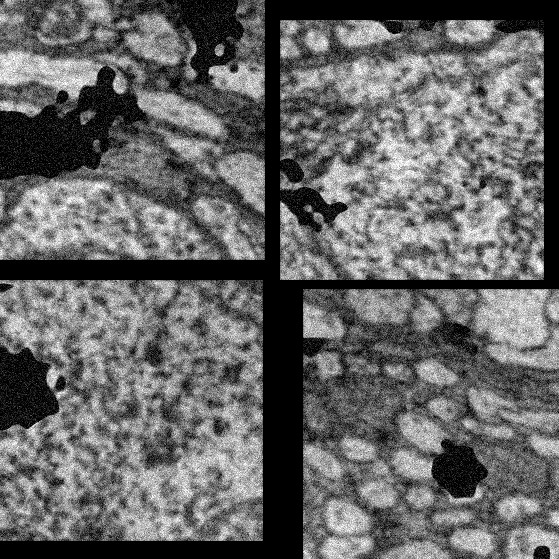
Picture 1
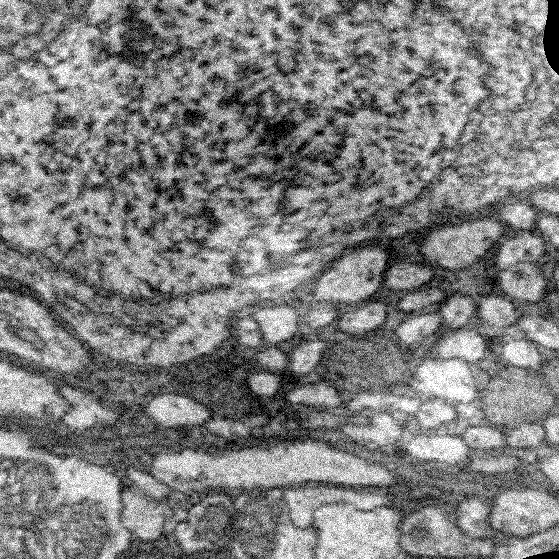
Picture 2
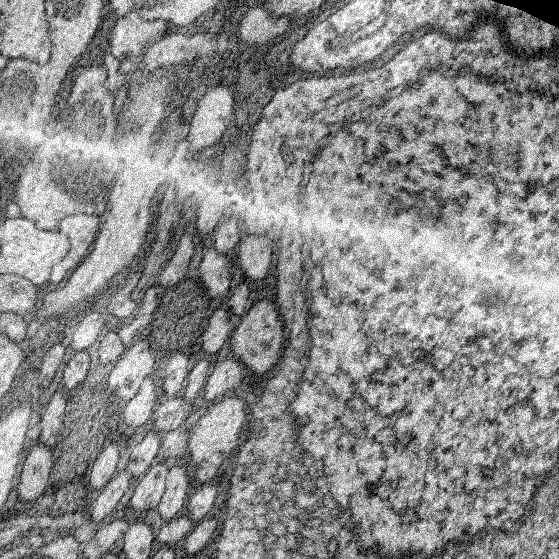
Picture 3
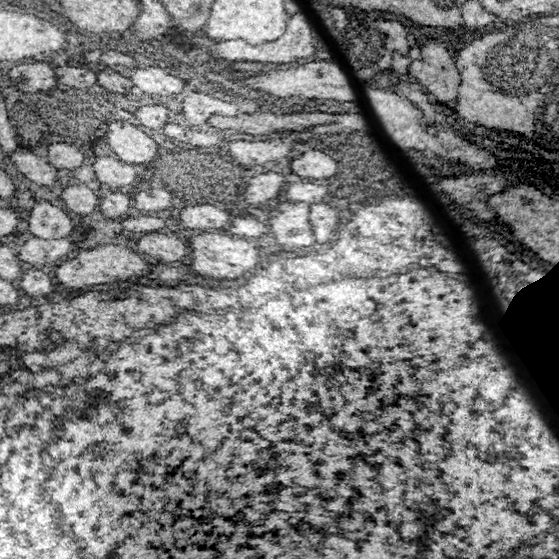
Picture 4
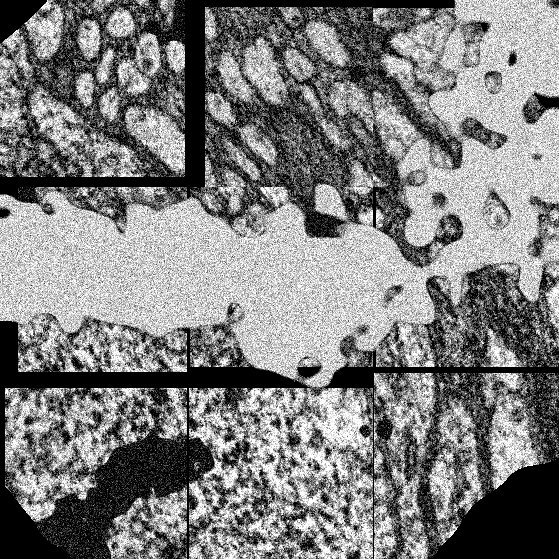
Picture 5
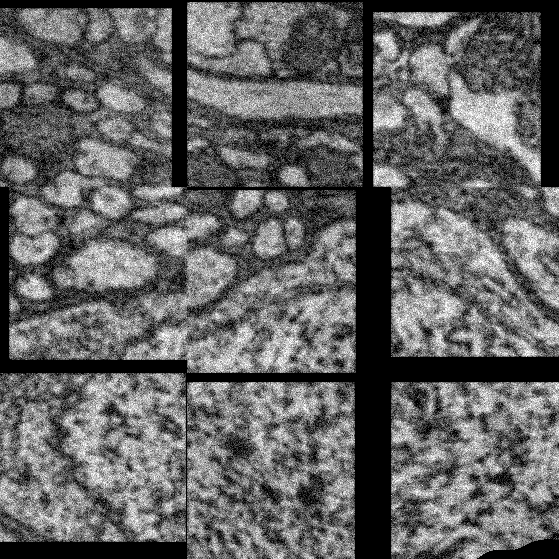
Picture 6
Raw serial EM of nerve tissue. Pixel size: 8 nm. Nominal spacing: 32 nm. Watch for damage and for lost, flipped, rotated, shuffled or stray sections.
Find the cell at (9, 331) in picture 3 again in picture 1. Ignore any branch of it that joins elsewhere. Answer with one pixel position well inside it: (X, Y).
(429, 317)

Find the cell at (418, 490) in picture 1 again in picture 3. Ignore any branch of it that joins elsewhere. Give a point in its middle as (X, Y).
(172, 413)

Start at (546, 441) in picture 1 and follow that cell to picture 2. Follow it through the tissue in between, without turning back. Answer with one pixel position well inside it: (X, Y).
(317, 393)

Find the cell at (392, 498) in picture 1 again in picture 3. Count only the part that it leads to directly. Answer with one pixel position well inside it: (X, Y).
(140, 458)

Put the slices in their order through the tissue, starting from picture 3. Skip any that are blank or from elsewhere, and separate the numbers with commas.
3, 6, 2, 5, 4, 1

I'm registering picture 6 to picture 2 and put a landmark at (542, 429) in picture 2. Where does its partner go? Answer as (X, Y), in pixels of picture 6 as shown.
(22, 97)

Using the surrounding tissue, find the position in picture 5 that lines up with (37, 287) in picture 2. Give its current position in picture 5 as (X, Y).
(414, 487)

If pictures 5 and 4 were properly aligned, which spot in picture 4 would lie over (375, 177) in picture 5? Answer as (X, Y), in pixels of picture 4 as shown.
(282, 122)

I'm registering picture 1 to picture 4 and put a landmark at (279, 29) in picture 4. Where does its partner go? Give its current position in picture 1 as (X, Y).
(542, 339)

